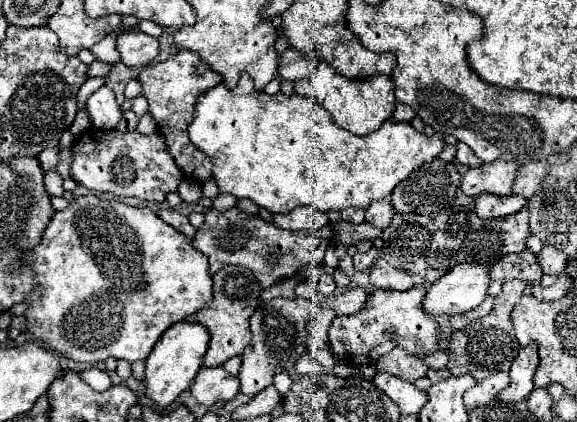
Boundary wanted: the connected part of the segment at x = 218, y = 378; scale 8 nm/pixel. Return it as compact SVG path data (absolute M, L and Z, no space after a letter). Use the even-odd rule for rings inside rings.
M202 366L190 388L198 404L212 406L218 400L232 400L238 394L238 378L220 368Z

